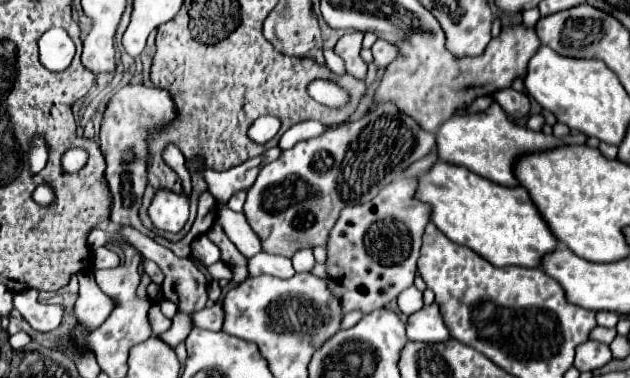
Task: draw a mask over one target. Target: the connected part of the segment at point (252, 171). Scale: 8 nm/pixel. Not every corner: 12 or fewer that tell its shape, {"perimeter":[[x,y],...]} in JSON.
{"perimeter":[[280,149],[248,159],[228,171],[206,169],[204,179],[216,201],[228,203],[248,191],[260,169]]}

